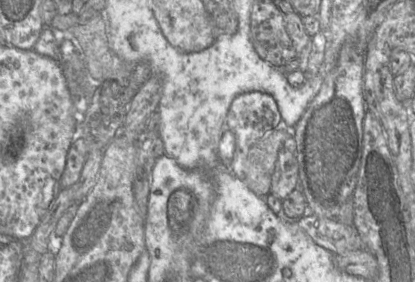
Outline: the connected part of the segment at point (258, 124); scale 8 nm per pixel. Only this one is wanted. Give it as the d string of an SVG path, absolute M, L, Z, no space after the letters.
M252 91L235 97L226 116L226 127L233 132L236 140L235 152L229 165L229 169L234 176L244 181L245 161L250 148L258 140L275 130L281 121L282 117L278 105L270 94Z

